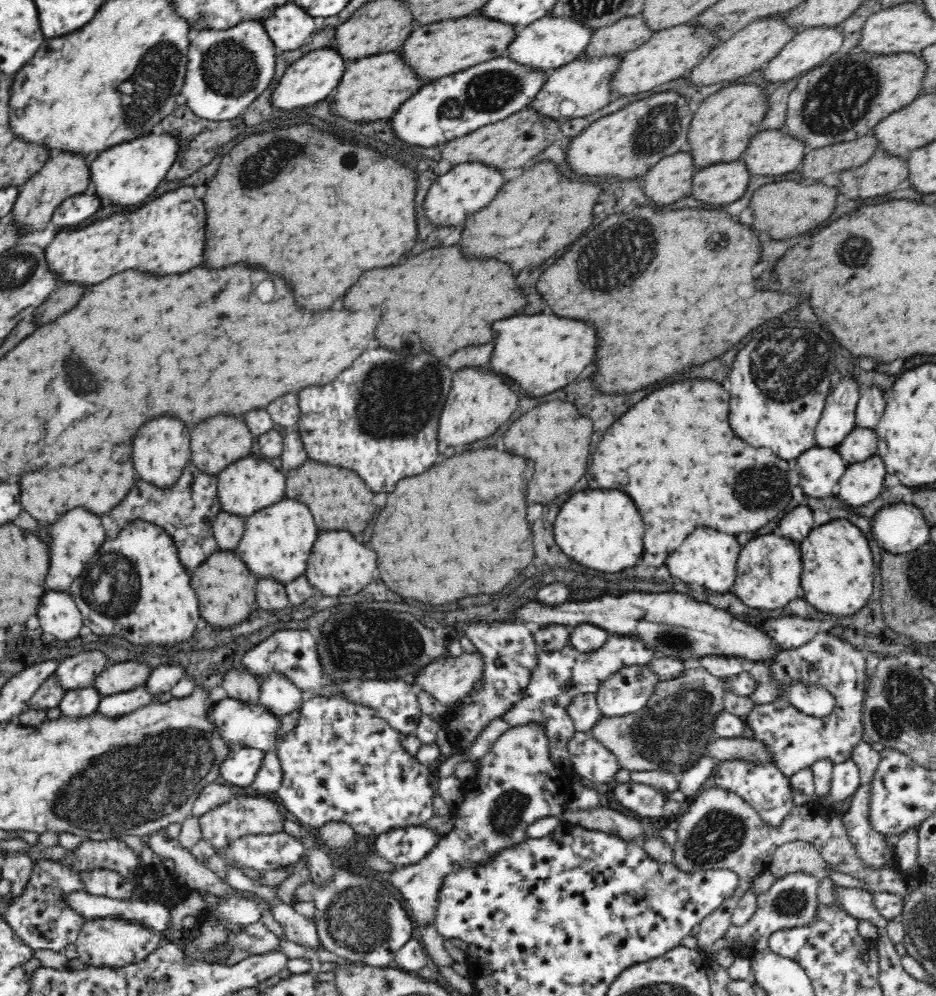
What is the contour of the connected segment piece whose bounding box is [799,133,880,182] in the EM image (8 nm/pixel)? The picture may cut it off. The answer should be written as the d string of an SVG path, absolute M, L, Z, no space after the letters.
M871 133L848 142L844 141L820 149L808 149L799 173L804 181L816 182L832 172L841 172L866 164L878 149L880 142Z

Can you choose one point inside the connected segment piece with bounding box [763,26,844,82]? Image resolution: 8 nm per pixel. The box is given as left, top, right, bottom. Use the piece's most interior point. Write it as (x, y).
(810, 47)

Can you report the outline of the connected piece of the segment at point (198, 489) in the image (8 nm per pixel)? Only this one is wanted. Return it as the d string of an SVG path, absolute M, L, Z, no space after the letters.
M191 460L184 464L180 478L171 487L162 488L138 476L130 492L116 506L112 506L106 514L102 514L101 521L106 536L107 538L114 538L122 526L126 526L130 520L138 520L138 518L157 524L176 543L182 565L188 571L196 569L220 549L211 530L212 520L221 508L217 482L216 474L202 472L193 465Z

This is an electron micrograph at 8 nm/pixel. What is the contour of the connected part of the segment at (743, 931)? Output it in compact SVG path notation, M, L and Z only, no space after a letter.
M792 872L784 874L774 881L774 884L762 894L757 895L757 909L752 918L742 926L734 928L730 925L725 937L741 941L740 948L732 948L738 957L752 958L755 953L765 952L769 948L769 938L772 933L782 929L811 925L816 922L818 904L818 892L815 884L818 877L808 872Z

